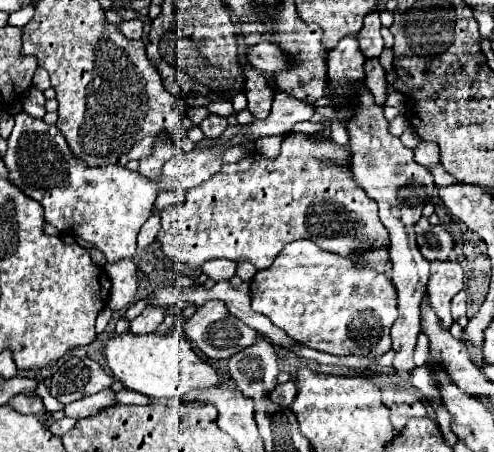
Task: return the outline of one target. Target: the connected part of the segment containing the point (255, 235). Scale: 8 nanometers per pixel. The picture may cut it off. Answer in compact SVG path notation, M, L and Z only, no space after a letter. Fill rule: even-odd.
M305 134L285 136L277 160L269 160L263 154L249 154L237 164L225 164L219 176L211 176L211 180L191 188L181 206L167 206L161 210L161 224L157 242L163 252L171 260L193 268L199 268L213 258L227 258L233 262L251 262L257 270L263 270L273 264L285 244L301 238L345 258L357 258L367 244L381 246L389 240L387 230L377 216L375 200L371 200L351 176L347 148L337 146L329 138L313 142Z

